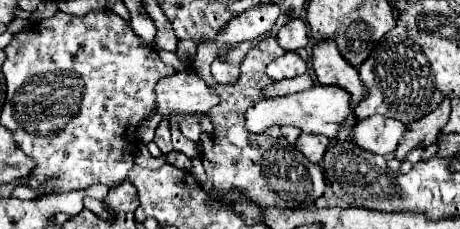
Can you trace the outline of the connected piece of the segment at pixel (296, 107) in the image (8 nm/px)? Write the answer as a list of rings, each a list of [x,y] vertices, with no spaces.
[[[312,86],[304,92],[266,98],[252,104],[246,110],[246,130],[252,134],[262,134],[270,126],[296,126],[306,134],[324,134],[328,138],[334,138],[336,132],[340,130],[340,124],[348,116],[354,116],[348,92],[340,90],[338,86]]]

